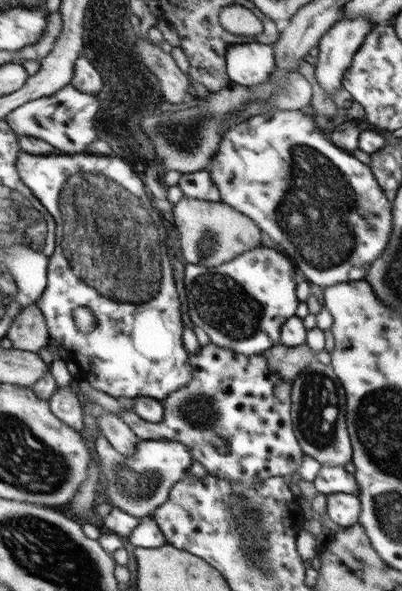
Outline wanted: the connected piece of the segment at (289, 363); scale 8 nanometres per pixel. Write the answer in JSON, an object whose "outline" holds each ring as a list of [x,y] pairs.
{"outline":[[[278,344],[260,355],[269,364],[272,372],[287,382],[295,379],[315,356],[305,344],[291,348]]]}

